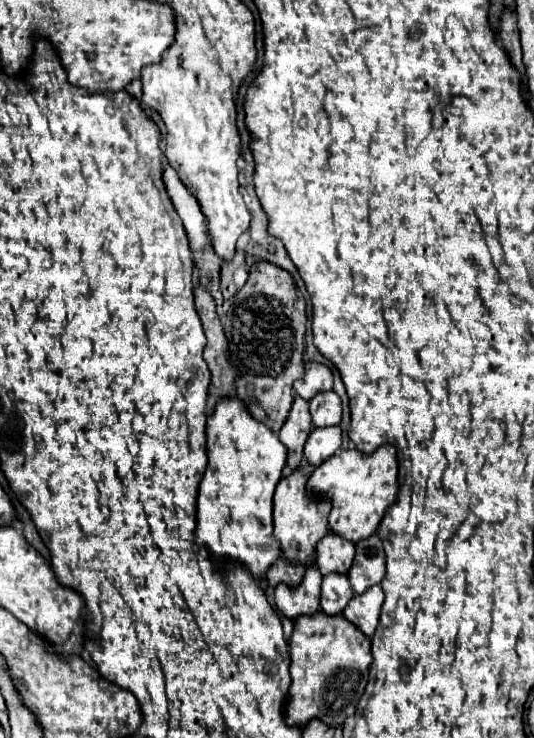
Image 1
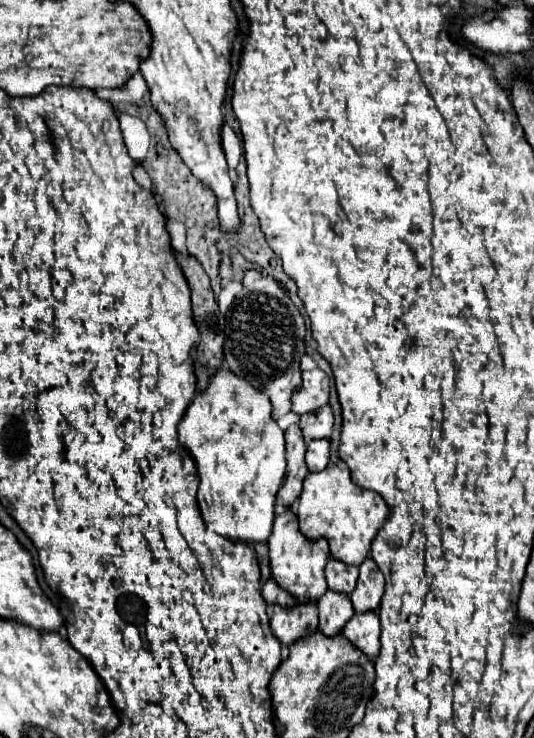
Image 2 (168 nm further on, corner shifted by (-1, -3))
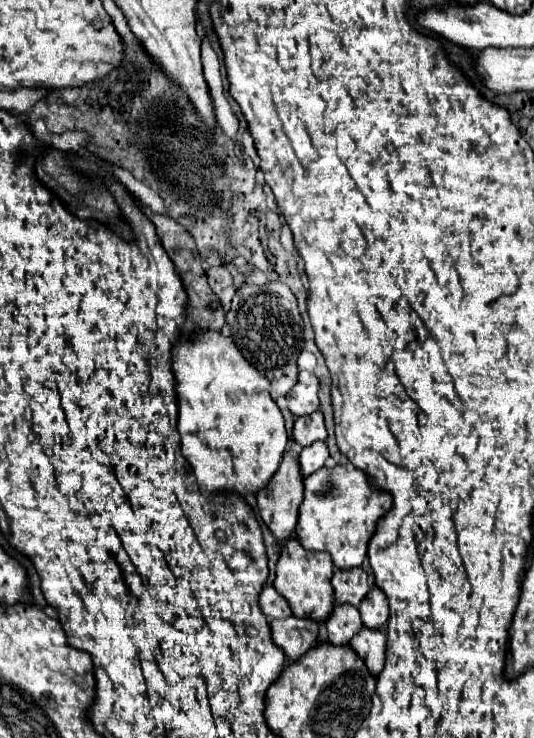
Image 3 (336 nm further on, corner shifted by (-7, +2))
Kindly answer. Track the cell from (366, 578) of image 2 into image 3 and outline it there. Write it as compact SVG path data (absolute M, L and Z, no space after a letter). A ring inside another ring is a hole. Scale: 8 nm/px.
M373 585L373 589L365 595L365 601L361 601L359 611L361 611L361 619L365 627L371 629L381 629L387 625L389 619L389 601L385 601L385 593L381 593L381 589L377 589L377 585Z

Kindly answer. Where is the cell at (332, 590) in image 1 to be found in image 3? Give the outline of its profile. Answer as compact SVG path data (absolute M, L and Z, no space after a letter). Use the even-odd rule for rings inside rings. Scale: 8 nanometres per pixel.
M335 605L325 621L325 627L329 631L329 643L347 645L351 637L363 627L359 609L355 605Z

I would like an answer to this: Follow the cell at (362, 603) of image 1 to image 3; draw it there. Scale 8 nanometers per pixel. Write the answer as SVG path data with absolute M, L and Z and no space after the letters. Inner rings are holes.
M361 629L361 633L357 633L357 637L353 637L353 641L349 643L353 649L357 649L357 653L361 653L361 659L365 659L365 665L369 667L369 671L373 675L379 675L385 663L385 631L383 629Z

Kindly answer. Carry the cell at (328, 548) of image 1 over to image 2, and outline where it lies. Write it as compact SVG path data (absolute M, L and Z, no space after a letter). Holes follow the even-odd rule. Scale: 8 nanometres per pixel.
M331 558L325 566L325 576L327 576L327 584L329 584L331 590L351 594L355 590L355 584L357 584L359 568L357 566L347 566L347 564Z

